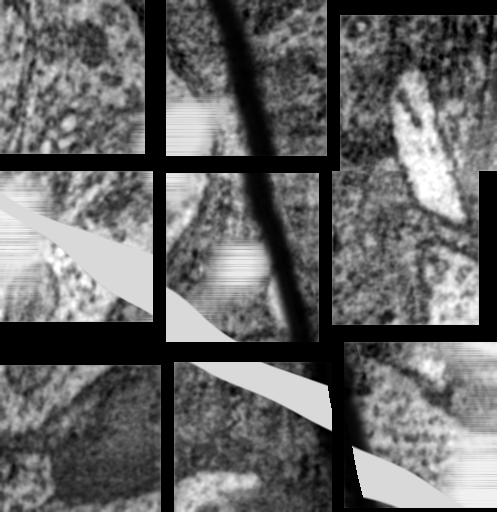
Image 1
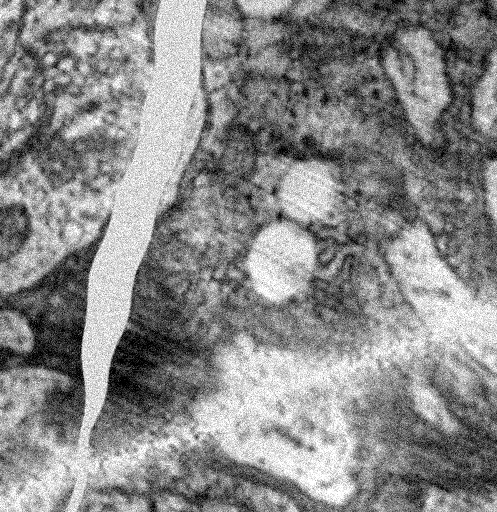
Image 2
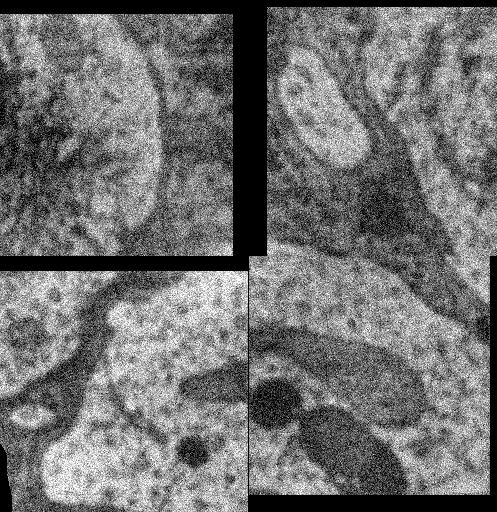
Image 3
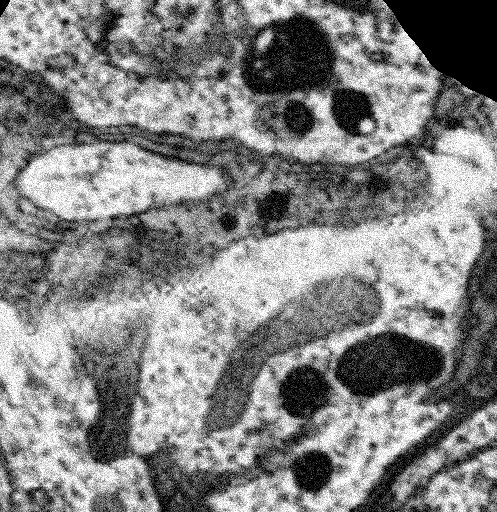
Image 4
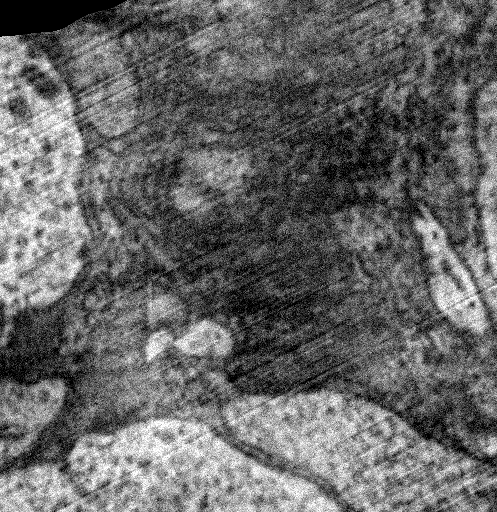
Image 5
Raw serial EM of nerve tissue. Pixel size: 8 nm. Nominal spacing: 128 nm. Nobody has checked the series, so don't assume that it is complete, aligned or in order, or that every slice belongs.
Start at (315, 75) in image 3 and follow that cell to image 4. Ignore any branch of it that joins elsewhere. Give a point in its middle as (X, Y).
(76, 182)

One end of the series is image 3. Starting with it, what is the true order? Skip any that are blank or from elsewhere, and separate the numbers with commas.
3, 4, 2, 1, 5

